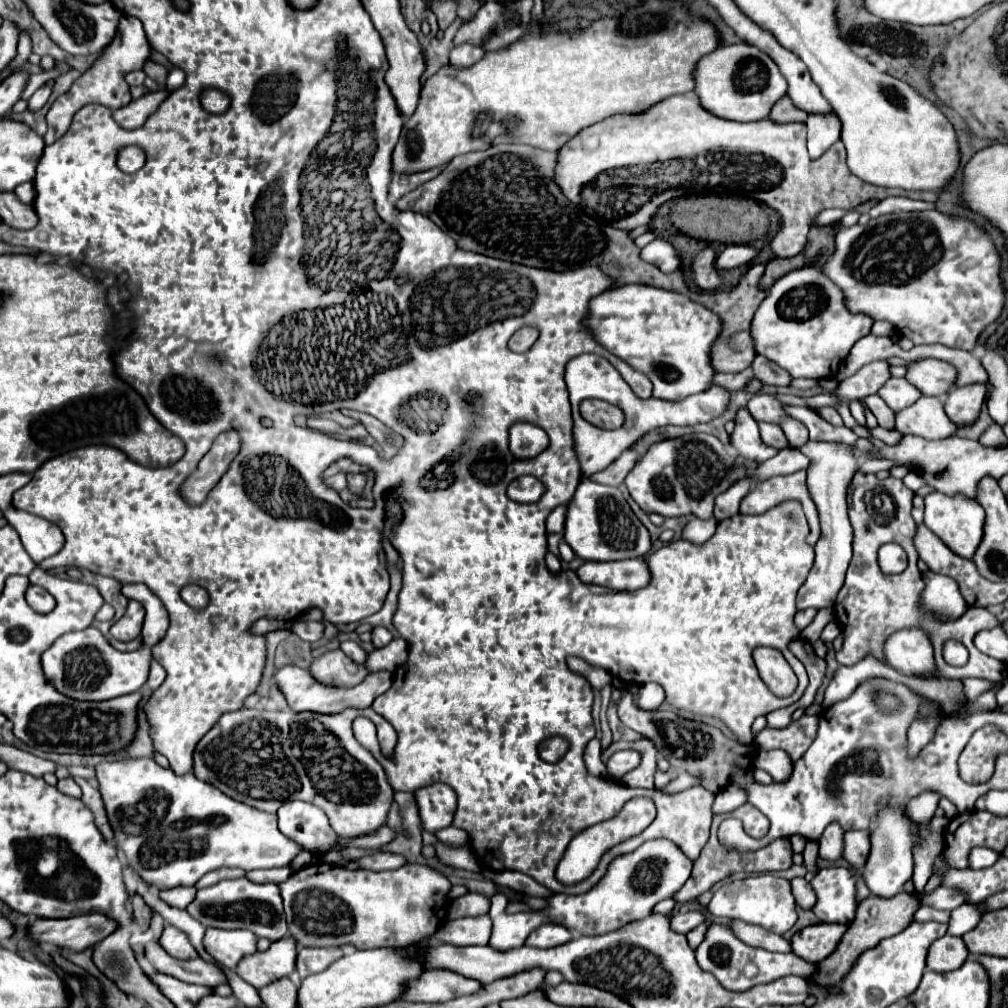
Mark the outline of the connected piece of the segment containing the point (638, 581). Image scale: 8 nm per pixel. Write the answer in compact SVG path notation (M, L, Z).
M626 558L614 562L584 562L576 570L586 584L600 584L612 590L638 590L650 582L646 558Z

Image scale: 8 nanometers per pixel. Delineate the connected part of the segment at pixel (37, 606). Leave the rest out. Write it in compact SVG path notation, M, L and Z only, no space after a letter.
M36 584L28 586L28 590L26 590L26 602L36 612L50 612L56 606L52 594L48 594L44 588L40 588Z

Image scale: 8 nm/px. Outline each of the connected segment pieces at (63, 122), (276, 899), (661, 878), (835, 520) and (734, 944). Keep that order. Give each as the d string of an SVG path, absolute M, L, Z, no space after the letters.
M122 14L120 22L118 22L118 32L114 36L114 40L102 50L102 54L98 56L98 60L94 62L94 66L90 66L68 90L68 94L62 94L54 100L54 104L50 106L48 114L46 114L46 122L48 122L48 132L44 136L46 144L56 142L58 138L62 138L72 122L72 116L86 104L102 104L108 106L110 110L122 108L132 100L128 84L124 80L124 76L128 72L140 70L144 66L144 62L150 56L150 44L146 40L146 36L142 36L142 22Z
M248 878L222 880L210 888L198 890L194 902L188 906L188 914L204 926L236 930L244 928L258 938L280 940L286 936L286 920L282 910L282 898L278 884L254 884Z
M658 838L644 842L630 854L616 856L610 862L606 874L586 894L576 894L576 896L550 894L546 898L548 906L542 910L508 914L506 904L503 902L503 893L496 893L491 897L489 910L489 916L492 916L494 922L490 946L494 946L496 950L510 950L522 946L528 934L544 924L562 924L570 928L574 934L578 932L586 936L600 936L620 930L630 922L650 916L652 908L658 902L672 898L684 886L690 872L692 872L692 860L676 844L668 842L666 838Z
M806 442L800 446L800 452L810 458L808 464L808 490L818 506L820 512L820 524L822 524L822 536L814 546L816 558L812 566L812 574L806 578L806 582L798 590L798 610L804 608L826 608L834 606L836 594L840 590L840 584L844 582L846 568L852 558L852 526L848 522L846 512L846 492L852 484L852 476L858 470L858 460L852 452L852 446L844 442Z
M720 924L708 928L706 938L696 948L696 962L702 970L710 972L728 990L748 990L756 984L772 982L786 974L808 976L808 972L814 970L814 964L808 964L794 954L780 954L780 952L770 952L764 948L752 948L740 942L726 926L720 926Z

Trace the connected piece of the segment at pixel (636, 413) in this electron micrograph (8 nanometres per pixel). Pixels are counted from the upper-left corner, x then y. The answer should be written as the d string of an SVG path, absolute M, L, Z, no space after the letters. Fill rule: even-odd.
M582 354L576 356L566 364L566 384L570 390L570 402L572 402L572 416L574 416L574 450L580 460L580 468L584 476L592 476L594 472L604 470L614 458L620 456L622 450L630 448L642 434L646 434L652 428L664 426L664 424L700 424L700 422L710 422L718 418L720 414L726 412L730 406L730 392L724 386L714 384L712 388L686 396L684 400L658 400L658 398L648 398L640 400L630 386L624 382L624 378L616 372L616 368L606 360L596 354ZM586 398L600 398L606 400L614 406L618 406L624 412L624 424L616 430L602 430L596 428L594 424L586 422L580 412L578 404Z

